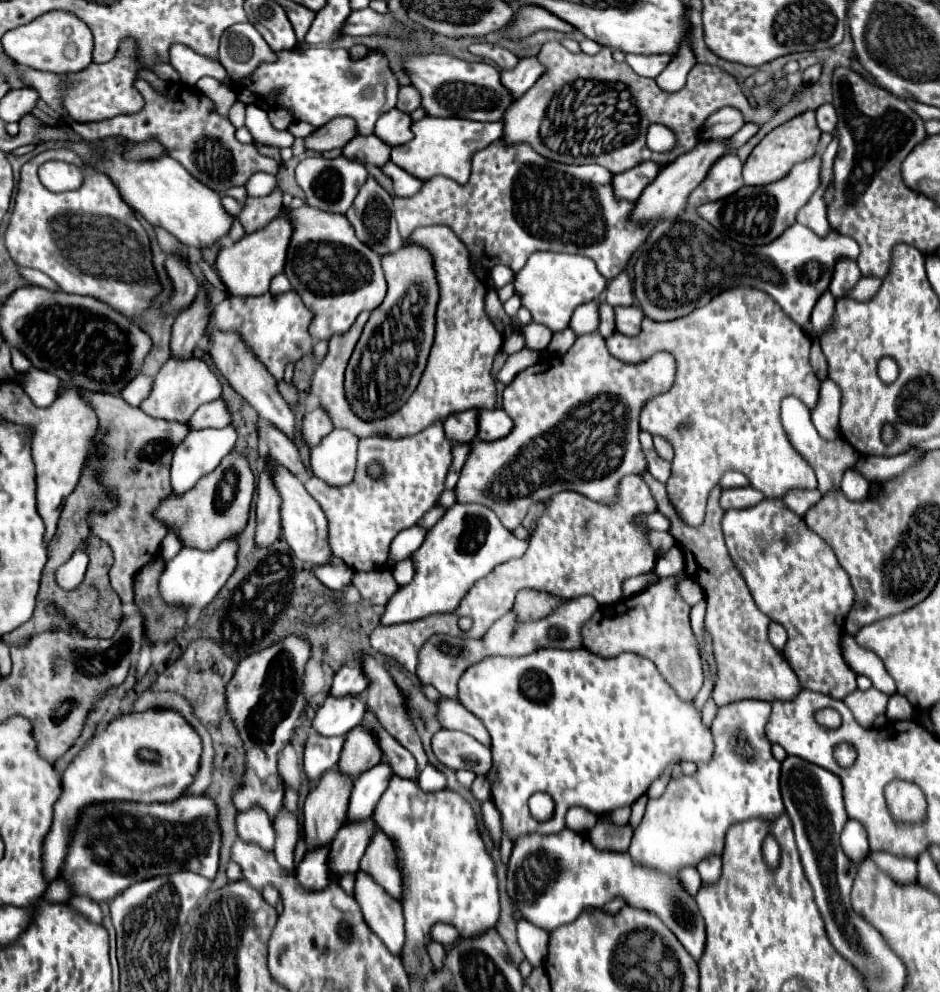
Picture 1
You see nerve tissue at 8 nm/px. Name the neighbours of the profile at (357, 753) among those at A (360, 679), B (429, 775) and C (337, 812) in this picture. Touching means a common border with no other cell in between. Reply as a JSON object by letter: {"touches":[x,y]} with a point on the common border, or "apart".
{"A":"apart","B":"apart","C":{"touches":[345,773]}}

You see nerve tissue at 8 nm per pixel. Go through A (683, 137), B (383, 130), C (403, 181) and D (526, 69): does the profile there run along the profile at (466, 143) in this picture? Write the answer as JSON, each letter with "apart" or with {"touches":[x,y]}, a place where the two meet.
{"A":{"touches":[503,129]},"B":{"touches":[406,141]},"C":{"touches":[406,171]},"D":"apart"}

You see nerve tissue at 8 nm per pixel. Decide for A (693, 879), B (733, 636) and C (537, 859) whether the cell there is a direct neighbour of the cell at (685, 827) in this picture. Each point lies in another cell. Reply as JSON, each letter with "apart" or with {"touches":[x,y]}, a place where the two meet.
{"A":{"touches":[684,867]},"B":{"touches":[746,699]},"C":{"touches":[649,866]}}

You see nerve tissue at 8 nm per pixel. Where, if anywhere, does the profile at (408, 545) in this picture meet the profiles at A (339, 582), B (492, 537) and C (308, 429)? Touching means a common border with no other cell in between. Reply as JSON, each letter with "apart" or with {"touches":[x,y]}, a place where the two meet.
{"A":"apart","B":{"touches":[421,544]},"C":"apart"}

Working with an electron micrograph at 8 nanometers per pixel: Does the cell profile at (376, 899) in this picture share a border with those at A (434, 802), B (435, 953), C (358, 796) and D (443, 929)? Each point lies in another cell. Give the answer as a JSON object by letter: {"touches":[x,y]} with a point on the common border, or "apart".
{"A":{"touches":[404,927]},"B":"apart","C":"apart","D":"apart"}

